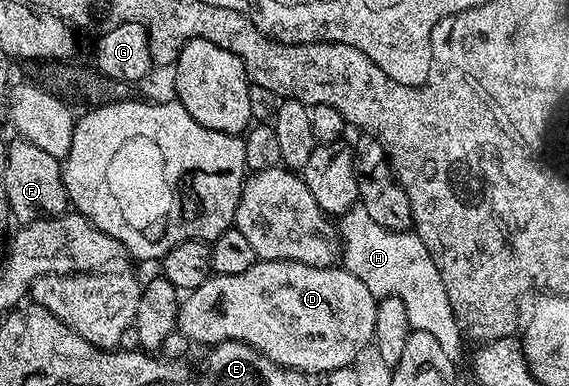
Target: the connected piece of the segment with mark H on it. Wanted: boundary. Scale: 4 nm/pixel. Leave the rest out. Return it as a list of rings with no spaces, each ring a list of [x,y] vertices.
[[[360,205],[341,215],[337,229],[341,239],[342,269],[357,276],[375,299],[399,298],[401,304],[405,304],[405,312],[409,312],[412,330],[429,332],[451,358],[458,359],[465,338],[453,316],[453,308],[449,308],[445,280],[441,280],[441,272],[429,248],[425,248],[418,234],[411,230],[381,228],[381,224],[376,224]]]

